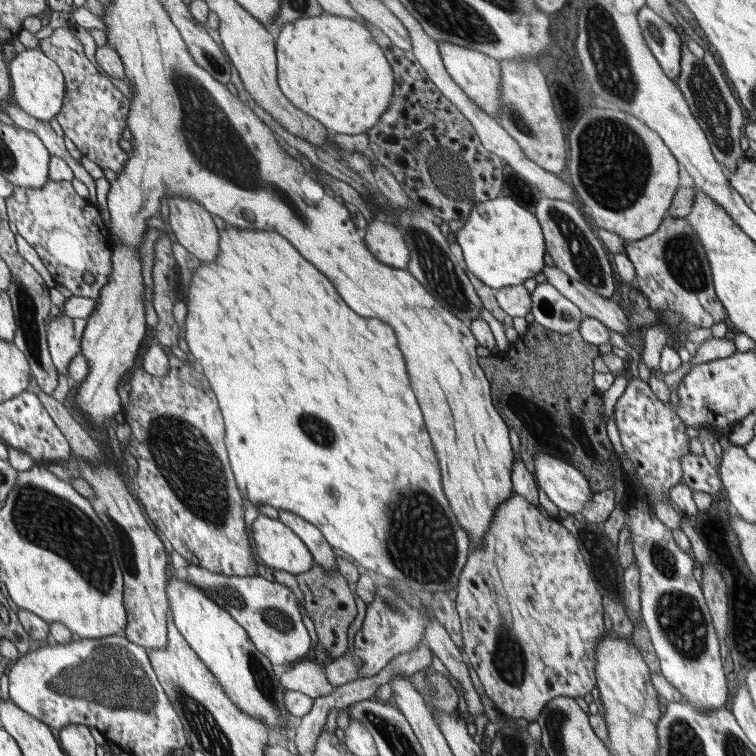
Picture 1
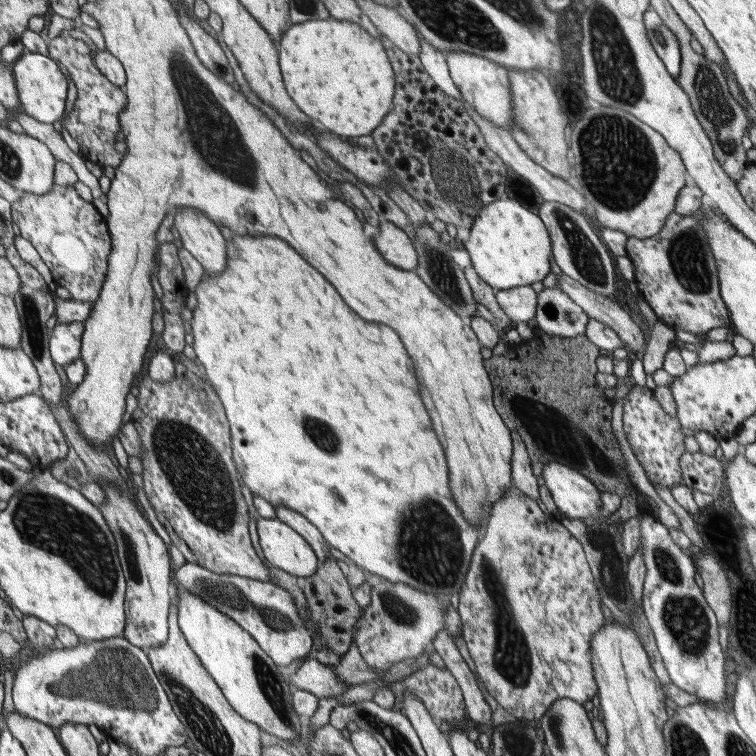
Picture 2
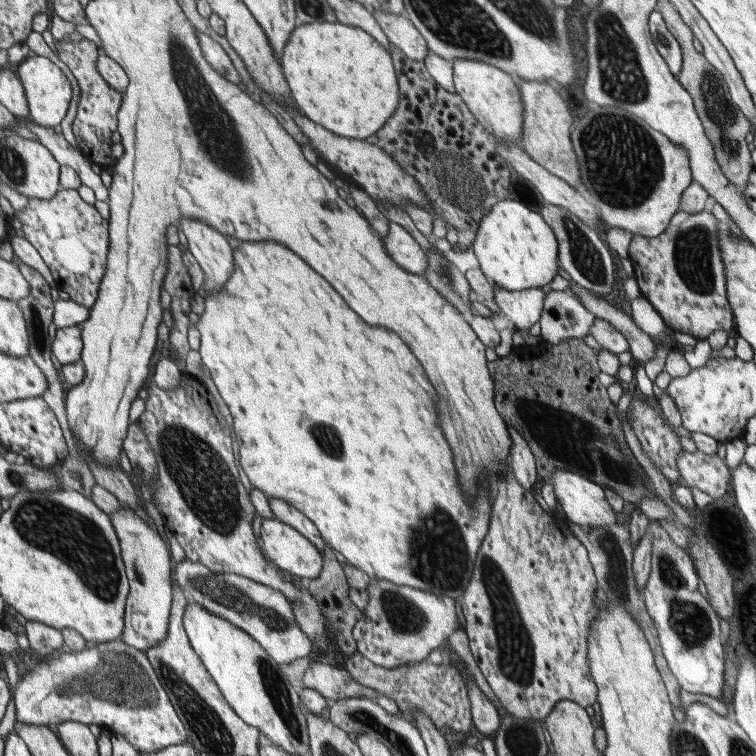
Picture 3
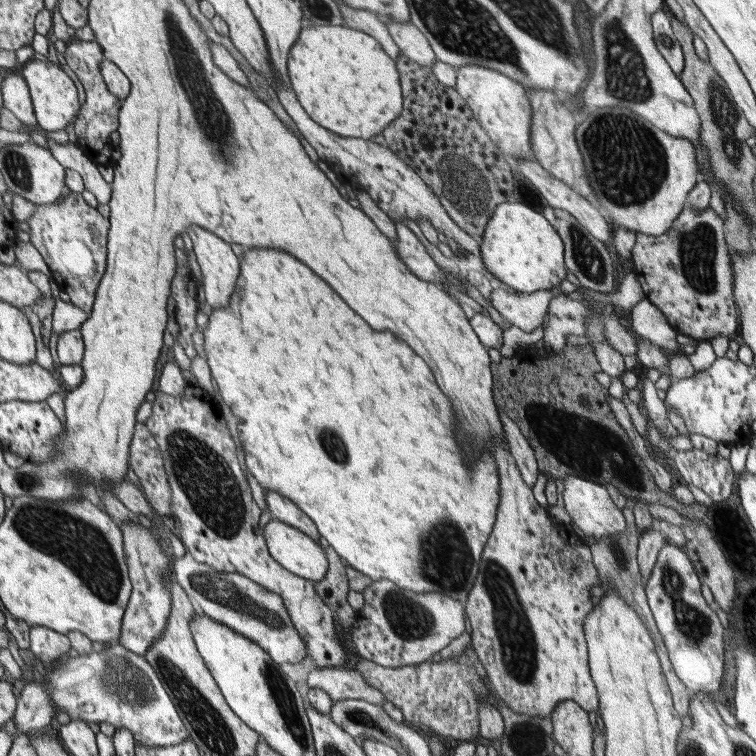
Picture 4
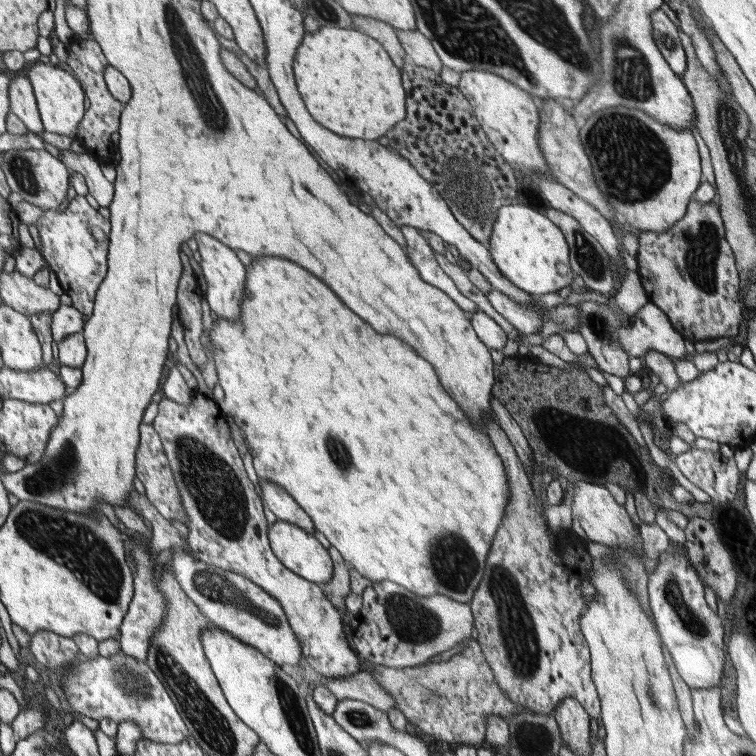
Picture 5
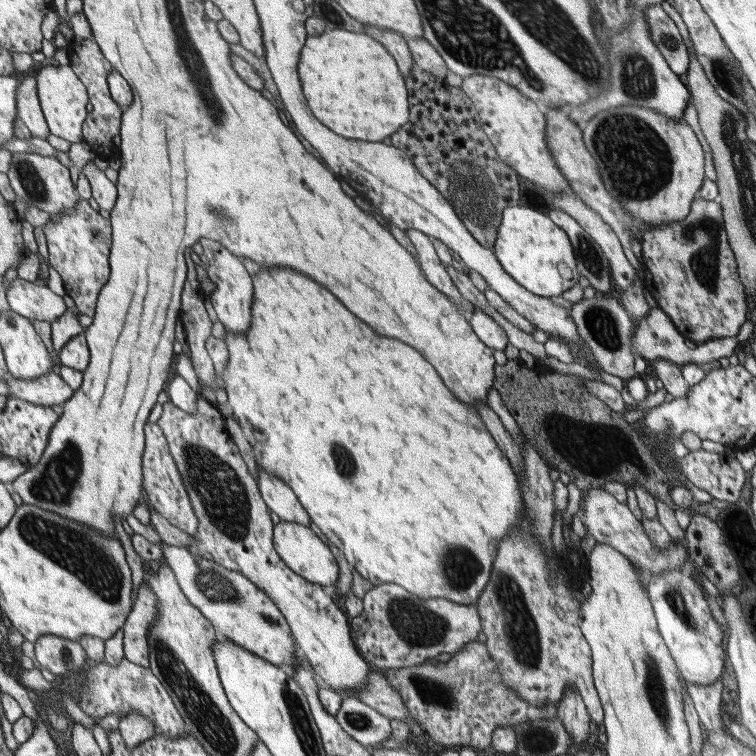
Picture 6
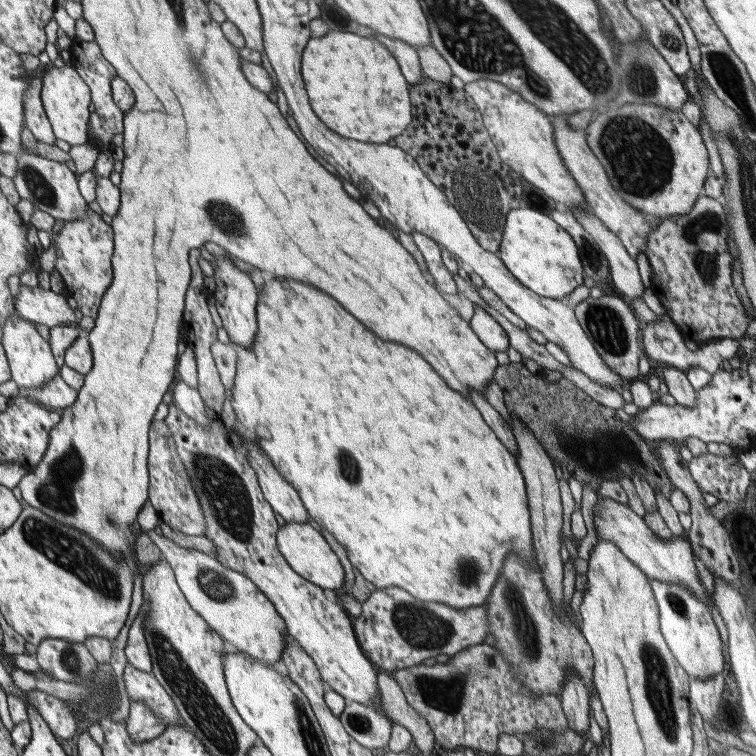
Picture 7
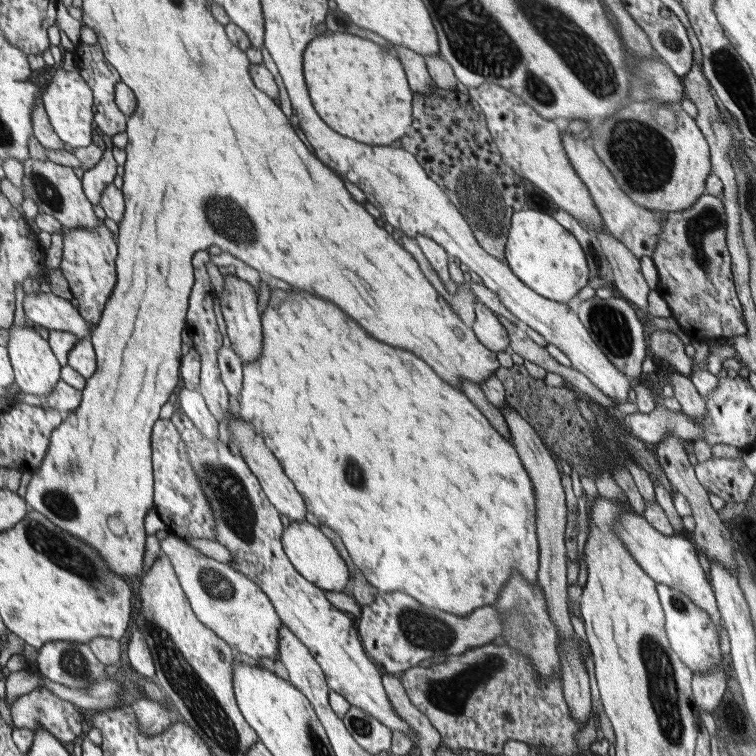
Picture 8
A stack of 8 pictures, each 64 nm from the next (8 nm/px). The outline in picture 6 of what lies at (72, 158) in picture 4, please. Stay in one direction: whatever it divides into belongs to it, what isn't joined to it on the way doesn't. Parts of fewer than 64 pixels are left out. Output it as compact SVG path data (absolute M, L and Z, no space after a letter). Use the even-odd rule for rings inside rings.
M92 160L82 170L91 184L92 198L100 205L100 209L111 212L116 205L117 186L105 176L99 160Z

